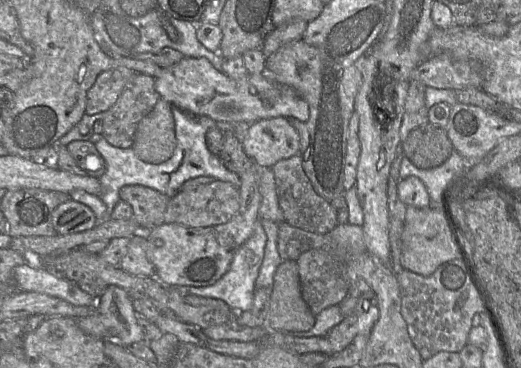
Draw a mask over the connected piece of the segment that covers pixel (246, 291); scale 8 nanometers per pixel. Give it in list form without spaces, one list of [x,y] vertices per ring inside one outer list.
[[[259,218],[254,225],[253,234],[238,248],[229,269],[215,284],[204,287],[181,286],[169,288],[176,288],[183,296],[197,295],[222,300],[235,312],[248,311],[254,303],[255,281],[264,259],[266,243],[267,235]]]

